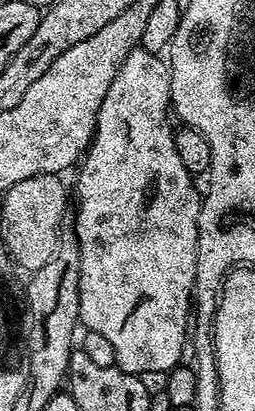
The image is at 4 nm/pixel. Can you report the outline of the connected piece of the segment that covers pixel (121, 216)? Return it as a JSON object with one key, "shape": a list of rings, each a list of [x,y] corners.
{"shape":[[[136,49],[120,64],[120,72],[116,72],[116,80],[112,80],[112,88],[108,88],[108,96],[104,96],[104,104],[98,109],[98,121],[94,123],[94,136],[81,159],[78,170],[78,214],[73,215],[74,231],[78,237],[80,248],[80,312],[81,325],[86,330],[100,332],[116,352],[116,365],[125,374],[158,374],[169,372],[183,361],[182,349],[188,346],[188,323],[191,321],[192,295],[194,277],[196,276],[197,256],[197,222],[200,209],[200,190],[194,187],[195,179],[180,164],[180,156],[176,156],[176,144],[172,126],[166,123],[166,113],[171,113],[170,105],[170,68],[159,55],[144,49]]]}

